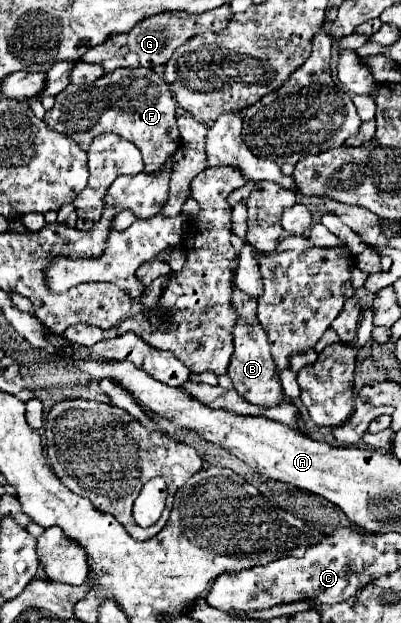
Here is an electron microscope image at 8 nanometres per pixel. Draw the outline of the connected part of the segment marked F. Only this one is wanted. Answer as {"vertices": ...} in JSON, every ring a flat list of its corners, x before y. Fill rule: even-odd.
{"vertices":[[117,68,87,86,69,84,55,96,55,106,45,114,45,124,61,134,73,136,87,152,95,134,115,132,131,140,143,154,145,172,163,170,165,162,181,146,175,126,175,100,165,80,149,68]]}

